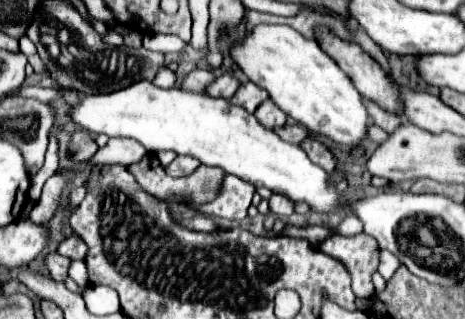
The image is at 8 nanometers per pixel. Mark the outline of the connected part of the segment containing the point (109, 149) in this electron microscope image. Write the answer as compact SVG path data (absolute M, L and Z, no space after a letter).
M110 139L106 147L100 147L90 159L92 165L132 165L144 157L146 149L132 139Z

